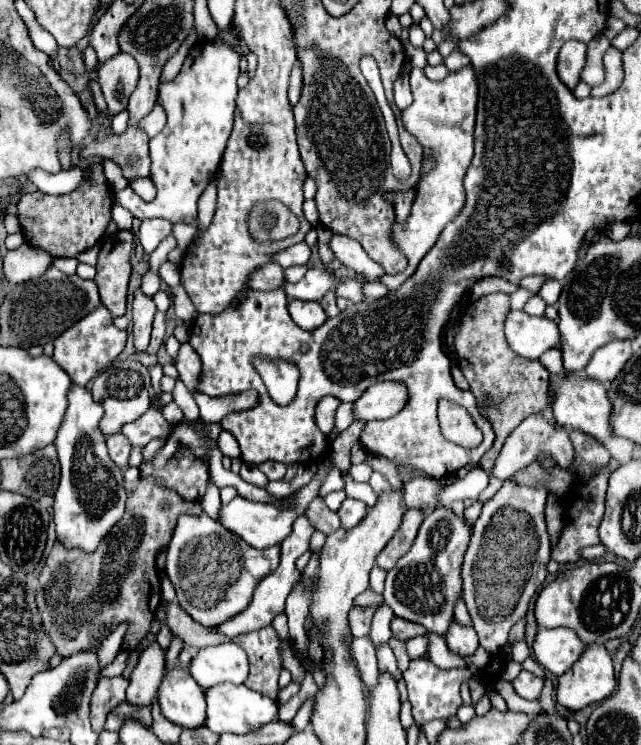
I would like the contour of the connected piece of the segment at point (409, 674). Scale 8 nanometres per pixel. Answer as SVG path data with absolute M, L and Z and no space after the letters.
M423 658L411 660L407 672L403 674L403 680L405 680L407 690L409 690L409 702L413 706L415 722L419 726L423 726L425 722L435 720L435 718L451 718L451 716L455 716L457 708L463 704L461 694L459 694L461 682L471 678L472 674L468 668L441 670L429 660L423 660Z

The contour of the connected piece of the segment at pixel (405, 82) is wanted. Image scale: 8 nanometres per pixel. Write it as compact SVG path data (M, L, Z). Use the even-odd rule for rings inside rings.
M405 68L395 82L395 104L399 106L399 110L405 110L411 106L411 102L413 102L413 98L411 98L411 90L409 90L409 70Z

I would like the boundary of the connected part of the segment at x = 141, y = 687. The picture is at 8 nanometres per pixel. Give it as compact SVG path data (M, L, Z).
M157 642L143 648L139 662L131 672L131 680L127 688L127 702L137 704L137 706L151 704L157 694L159 682L165 674L165 664L167 664L167 650L161 648Z

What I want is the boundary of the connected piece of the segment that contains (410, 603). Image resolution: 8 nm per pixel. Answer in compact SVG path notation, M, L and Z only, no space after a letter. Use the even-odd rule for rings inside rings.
M449 508L429 512L411 550L387 572L383 600L395 616L423 624L429 632L445 634L453 620L453 604L461 592L461 560L471 536L471 526Z

